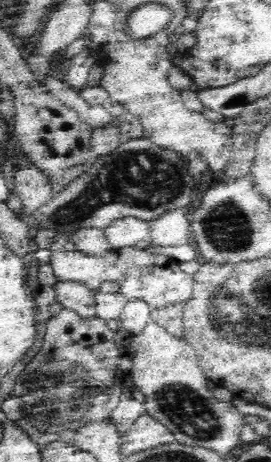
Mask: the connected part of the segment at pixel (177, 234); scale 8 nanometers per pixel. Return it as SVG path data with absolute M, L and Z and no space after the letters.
M170 210L150 224L149 238L157 247L191 244L191 230L184 210Z

